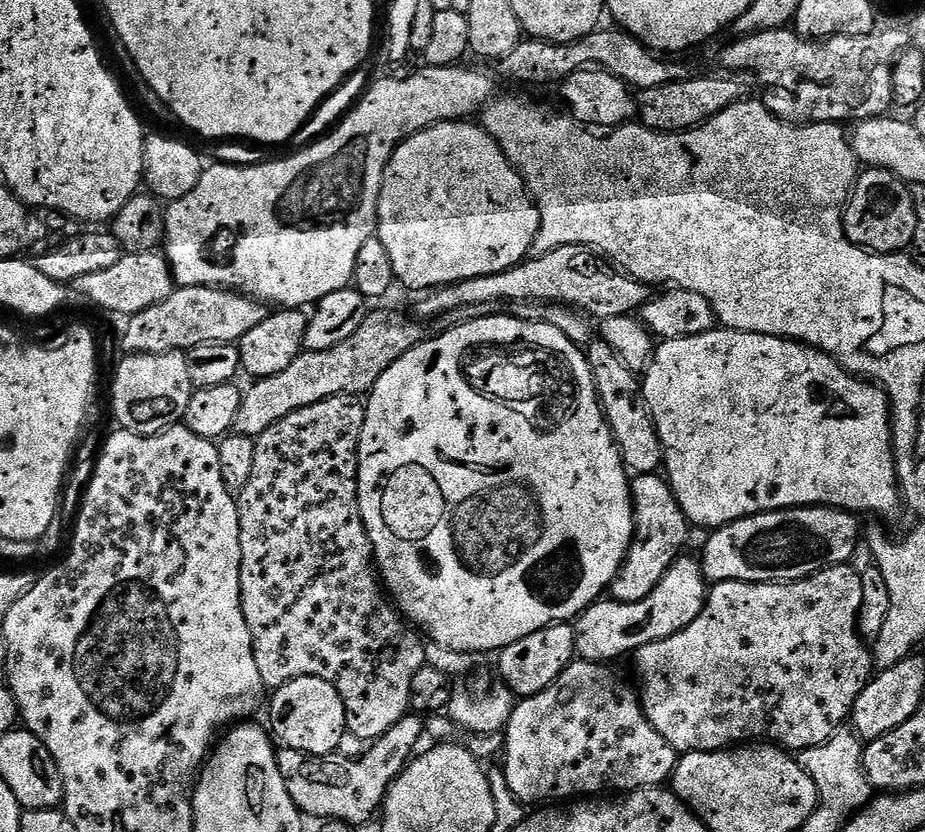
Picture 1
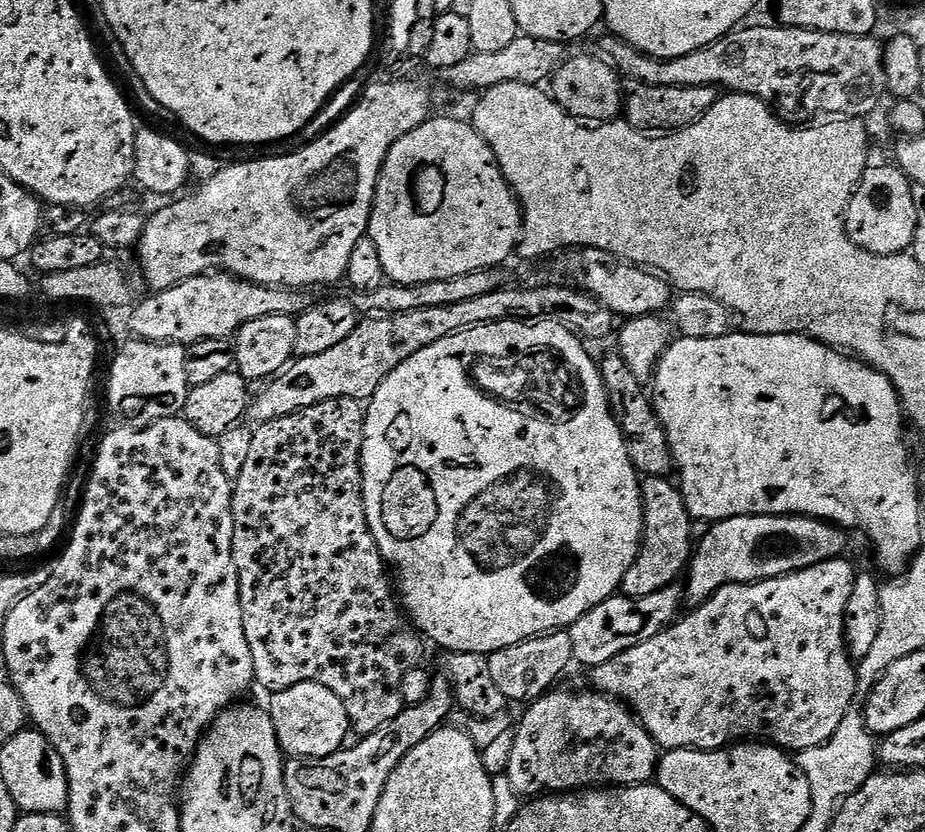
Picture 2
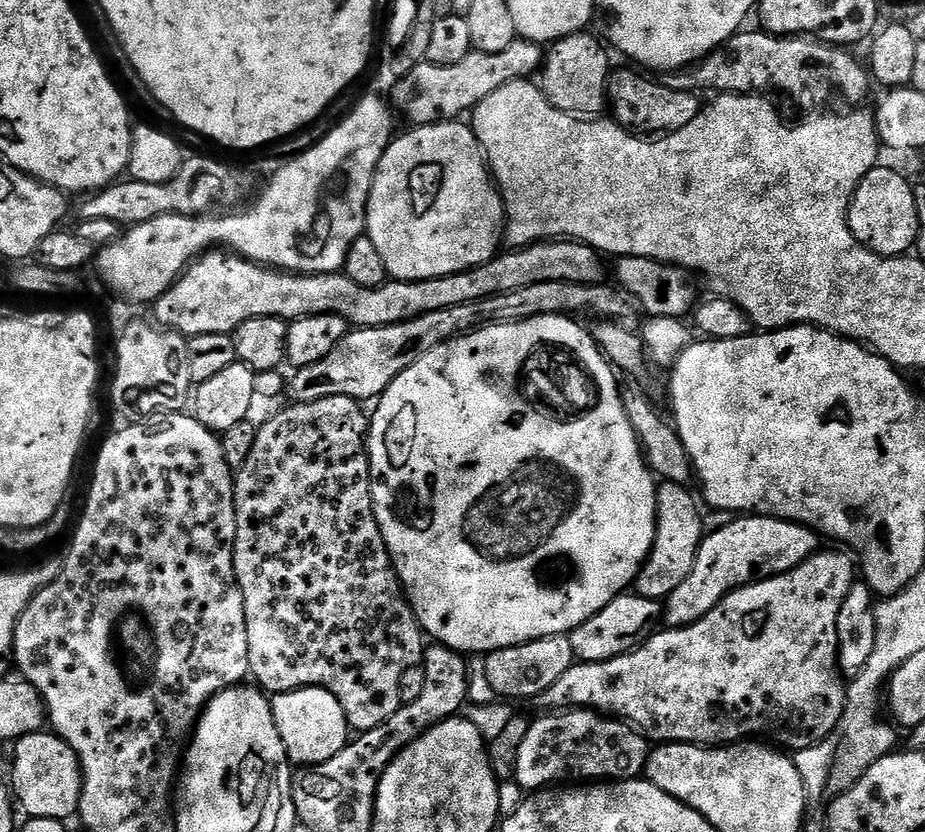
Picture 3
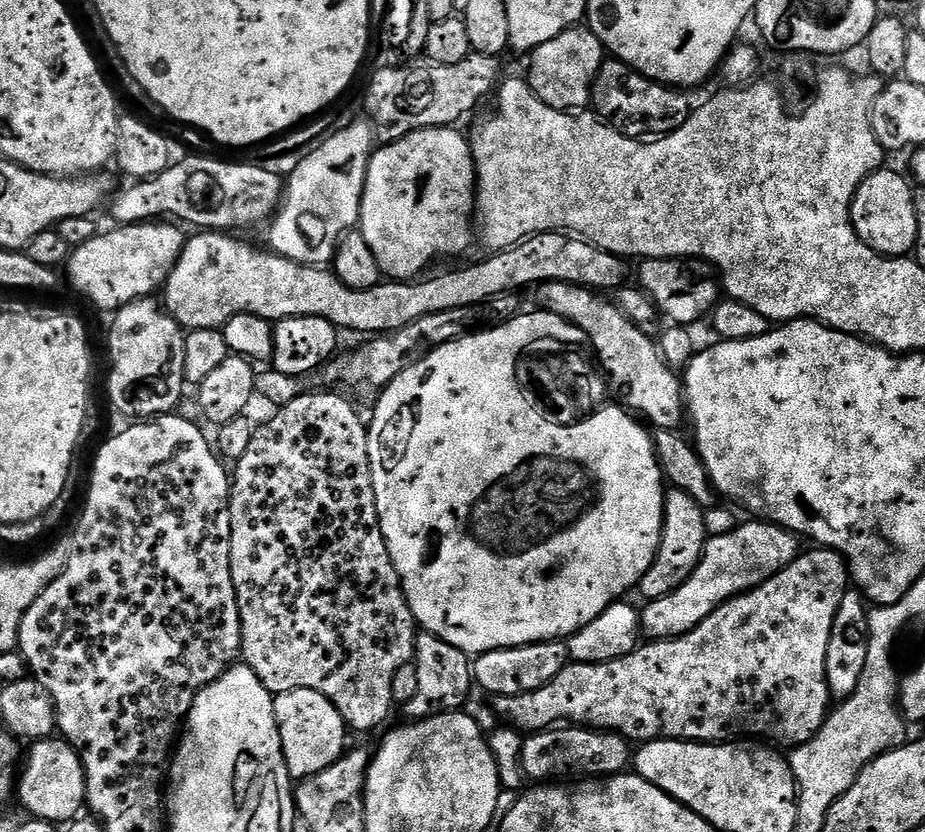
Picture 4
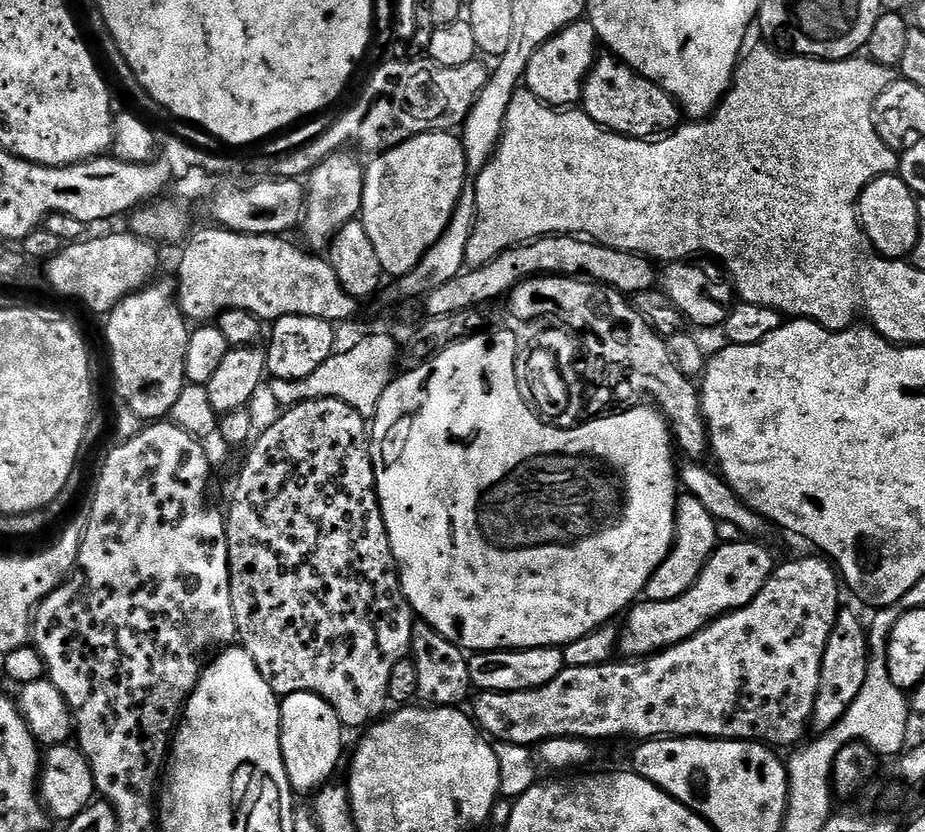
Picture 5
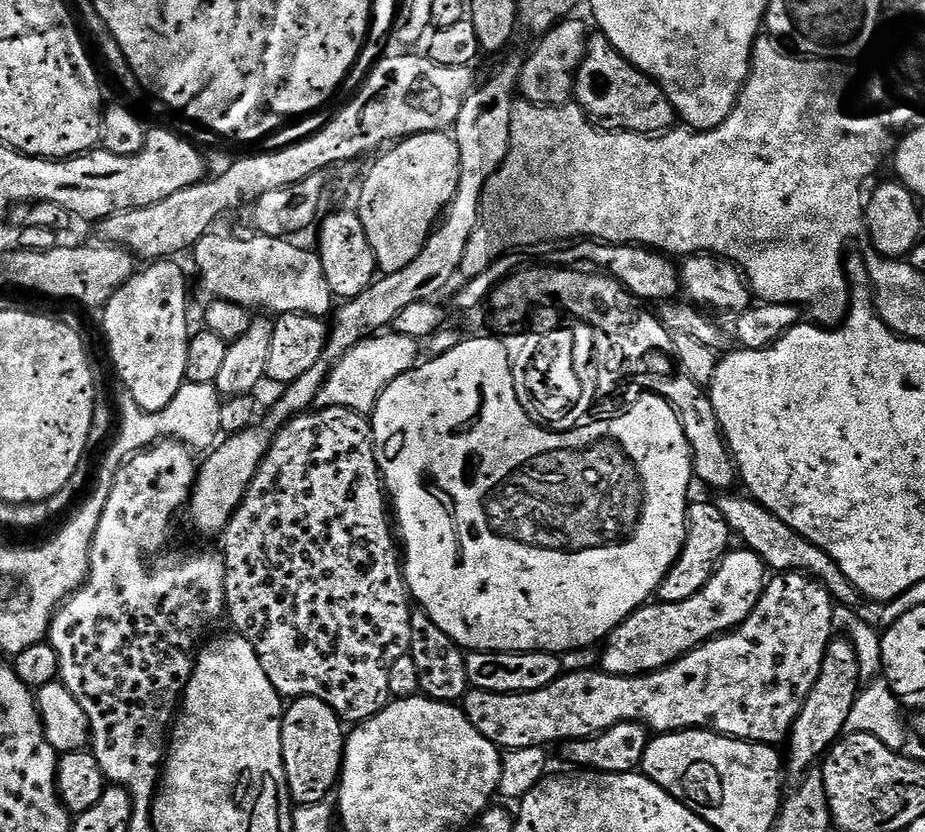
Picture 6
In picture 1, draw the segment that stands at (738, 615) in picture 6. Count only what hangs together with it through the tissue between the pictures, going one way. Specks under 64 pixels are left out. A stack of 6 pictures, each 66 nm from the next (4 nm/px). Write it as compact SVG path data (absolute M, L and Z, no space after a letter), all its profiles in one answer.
M783 508L777 512L760 512L756 516L747 516L741 520L735 520L733 524L724 524L721 528L715 529L709 535L707 542L703 544L702 551L699 553L700 568L704 572L705 581L712 584L721 584L722 582L730 582L737 580L738 582L746 582L747 584L774 584L777 582L791 582L794 580L804 580L808 576L813 576L815 572L820 572L823 568L833 568L839 564L847 564L853 558L856 547L862 544L862 524L860 524L855 515L851 512L843 512L840 508Z

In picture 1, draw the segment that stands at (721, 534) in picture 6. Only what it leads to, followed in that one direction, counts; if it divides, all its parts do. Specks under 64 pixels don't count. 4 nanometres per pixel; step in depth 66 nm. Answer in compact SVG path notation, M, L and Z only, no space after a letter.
M651 472L645 476L636 476L631 486L636 529L624 566L612 580L610 589L611 599L623 604L642 602L642 598L646 598L646 594L650 594L658 582L662 582L666 570L670 570L673 562L679 560L685 551L683 542L689 526L682 506L678 506L678 498L674 498L674 490L663 475Z

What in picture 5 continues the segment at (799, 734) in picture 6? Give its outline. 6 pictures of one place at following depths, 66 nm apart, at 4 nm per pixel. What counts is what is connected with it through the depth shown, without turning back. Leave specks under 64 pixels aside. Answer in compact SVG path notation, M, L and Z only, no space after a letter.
M842 610L836 616L822 658L820 689L812 715L812 724L817 733L823 734L832 729L842 718L842 714L846 714L846 710L850 710L850 702L854 702L854 698L858 698L858 690L862 690L862 682L866 682L866 670L870 659L869 635L870 632L865 621L863 624L854 613Z

